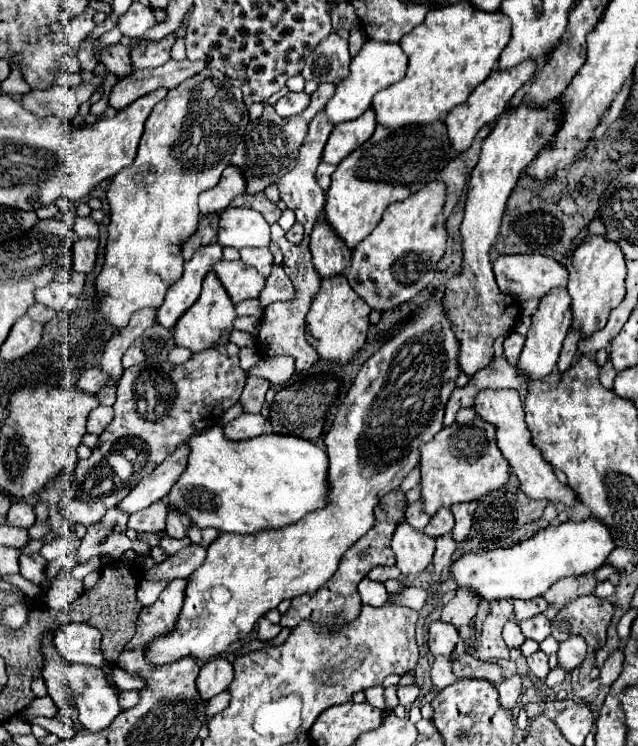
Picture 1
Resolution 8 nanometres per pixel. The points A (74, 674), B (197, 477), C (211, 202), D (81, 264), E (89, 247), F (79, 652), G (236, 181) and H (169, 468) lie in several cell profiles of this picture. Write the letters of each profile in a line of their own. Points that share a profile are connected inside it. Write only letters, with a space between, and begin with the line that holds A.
A
B
C G
D E
F
H

